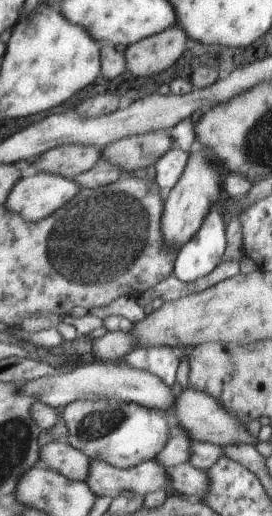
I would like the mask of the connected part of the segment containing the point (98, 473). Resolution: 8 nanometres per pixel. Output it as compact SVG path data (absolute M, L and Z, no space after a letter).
M155 459L129 468L119 468L107 462L92 460L89 476L83 480L95 496L117 497L123 490L149 494L155 490L165 489L170 492L171 478L165 467L157 464Z

